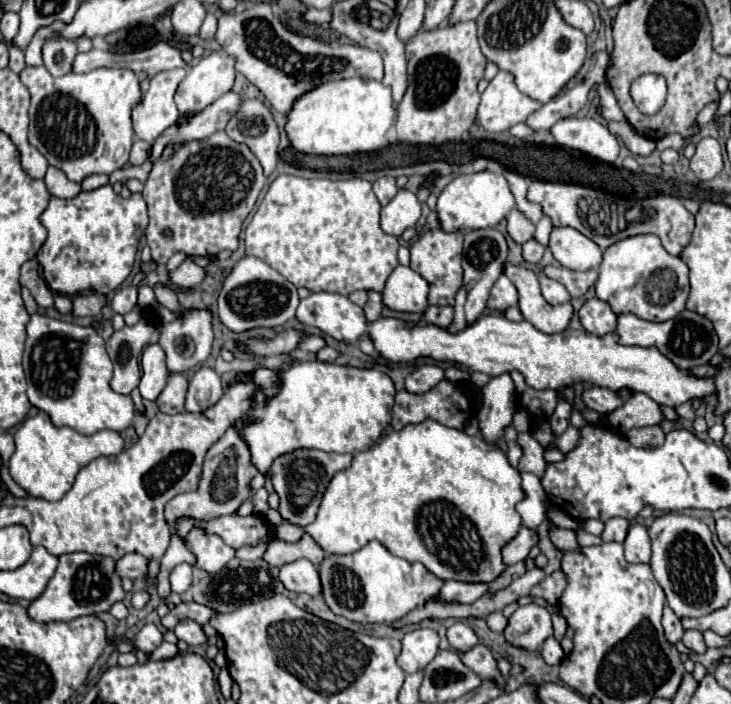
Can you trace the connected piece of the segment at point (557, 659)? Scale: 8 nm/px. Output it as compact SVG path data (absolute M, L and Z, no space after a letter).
M554 636L548 638L548 640L542 644L542 658L544 658L544 662L550 664L550 666L562 662L564 652L562 652L562 648L560 648L560 644L558 644L558 640L556 640Z

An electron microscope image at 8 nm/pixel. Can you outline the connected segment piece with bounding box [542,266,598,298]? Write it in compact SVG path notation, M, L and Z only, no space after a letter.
M546 266L542 270L544 276L560 282L566 286L566 290L570 292L572 298L580 298L582 294L586 294L586 290L596 282L598 274L596 270L586 270L586 272L574 272L574 270L568 270L568 268L562 268L562 266Z

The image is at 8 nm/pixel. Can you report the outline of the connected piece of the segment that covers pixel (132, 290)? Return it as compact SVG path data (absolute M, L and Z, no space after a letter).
M126 286L126 288L120 288L114 292L114 300L110 302L110 308L114 308L116 314L124 316L136 306L136 300L138 300L136 286Z

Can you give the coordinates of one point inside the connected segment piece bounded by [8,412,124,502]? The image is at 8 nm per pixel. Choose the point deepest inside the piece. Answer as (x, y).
(46, 460)

